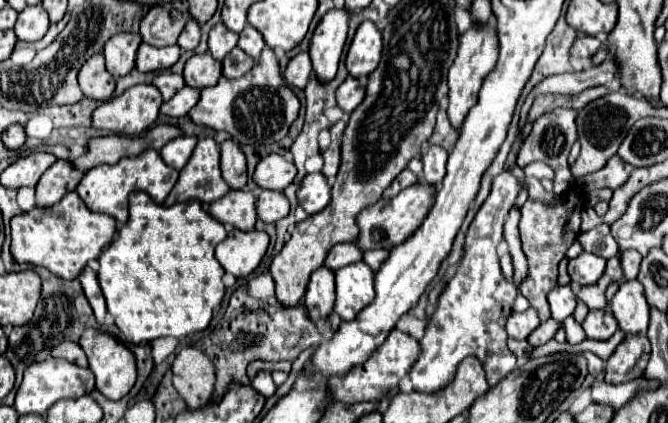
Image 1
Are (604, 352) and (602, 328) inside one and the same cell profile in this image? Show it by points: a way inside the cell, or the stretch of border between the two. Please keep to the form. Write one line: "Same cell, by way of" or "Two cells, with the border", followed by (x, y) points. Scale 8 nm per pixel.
Two cells, with the border (587, 339), (597, 341), (609, 340), (612, 339), (612, 336), (614, 336), (614, 334), (618, 331)

